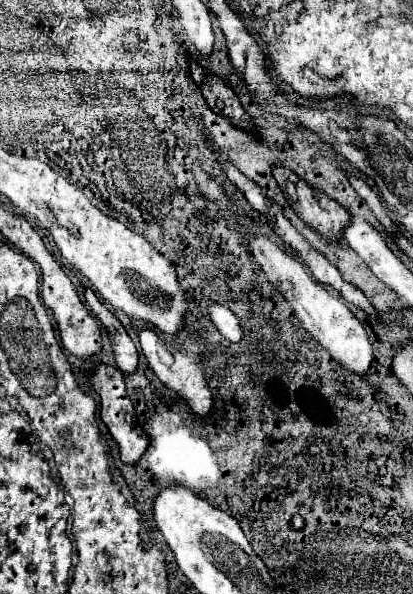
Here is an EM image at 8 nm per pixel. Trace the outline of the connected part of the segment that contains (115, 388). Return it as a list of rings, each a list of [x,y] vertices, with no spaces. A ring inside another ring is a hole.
[[[97,364],[95,370],[93,370],[93,376],[89,376],[89,384],[91,388],[101,396],[101,420],[105,422],[105,426],[109,428],[113,440],[117,442],[119,446],[119,452],[121,452],[121,460],[125,464],[135,464],[139,462],[139,458],[143,456],[143,452],[147,450],[149,446],[149,438],[147,434],[143,432],[141,424],[137,422],[137,416],[135,416],[135,408],[133,408],[133,402],[129,400],[127,392],[125,392],[125,384],[123,384],[123,376],[117,368],[113,366],[105,366],[105,364]]]

